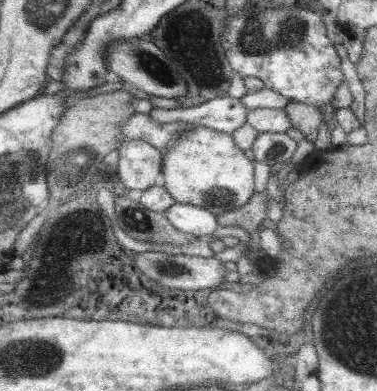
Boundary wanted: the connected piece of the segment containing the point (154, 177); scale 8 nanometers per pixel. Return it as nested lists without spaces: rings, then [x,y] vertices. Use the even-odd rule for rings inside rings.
[[[134,138],[124,140],[119,147],[119,161],[117,174],[121,183],[129,189],[138,189],[142,192],[150,189],[153,185],[162,183],[163,175],[163,150],[158,149],[150,142]]]

